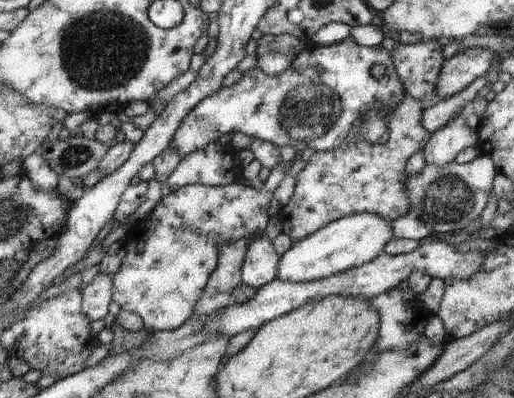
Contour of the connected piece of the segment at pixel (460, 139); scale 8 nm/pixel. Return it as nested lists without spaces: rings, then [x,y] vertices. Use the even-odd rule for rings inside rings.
[[[467,111],[459,113],[454,120],[449,121],[440,130],[434,131],[429,141],[422,149],[425,163],[427,165],[437,165],[443,167],[447,163],[454,161],[459,151],[465,147],[477,147],[478,133],[469,128],[465,122]]]

